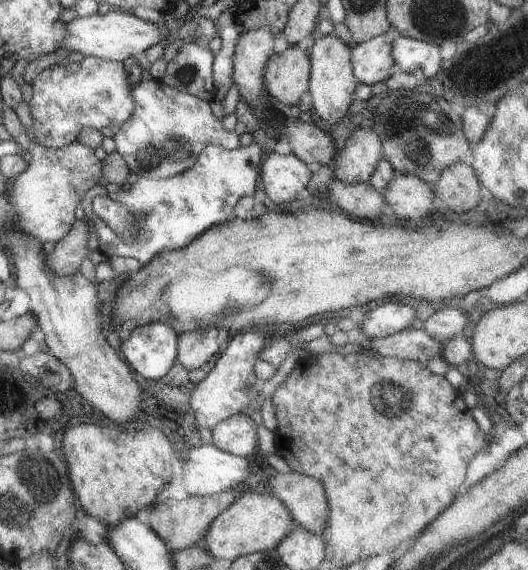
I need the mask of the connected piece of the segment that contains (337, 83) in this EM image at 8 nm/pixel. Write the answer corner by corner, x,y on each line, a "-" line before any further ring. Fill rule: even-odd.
333,33
321,35
311,46
309,52
308,91
311,96
311,110
313,116
336,123
346,115
351,102
351,93
356,82
352,76
350,49

